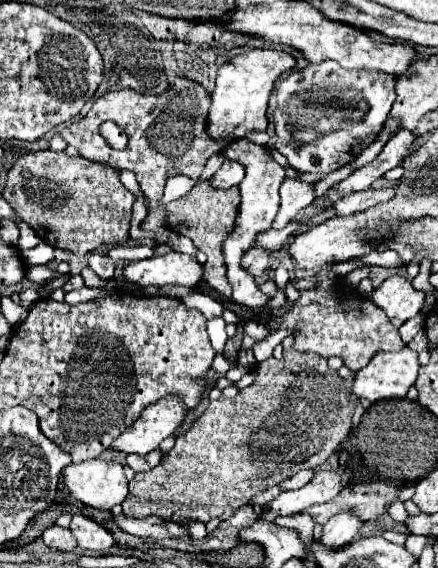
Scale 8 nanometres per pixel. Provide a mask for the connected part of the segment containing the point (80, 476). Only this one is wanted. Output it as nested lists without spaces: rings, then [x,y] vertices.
[[[92,458],[80,464],[68,464],[62,476],[76,500],[100,510],[112,510],[128,494],[128,480],[118,462]]]

